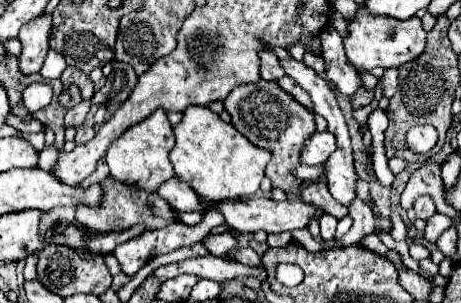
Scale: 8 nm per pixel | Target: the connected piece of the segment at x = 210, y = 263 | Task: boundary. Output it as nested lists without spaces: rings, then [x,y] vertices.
[[[198,256],[198,258],[188,258],[182,262],[174,262],[168,266],[160,266],[154,270],[154,276],[160,278],[162,282],[180,274],[194,274],[198,278],[208,278],[216,282],[226,282],[228,278],[258,278],[266,280],[264,268],[250,268],[244,266],[236,260],[230,258],[216,258],[216,256]]]

